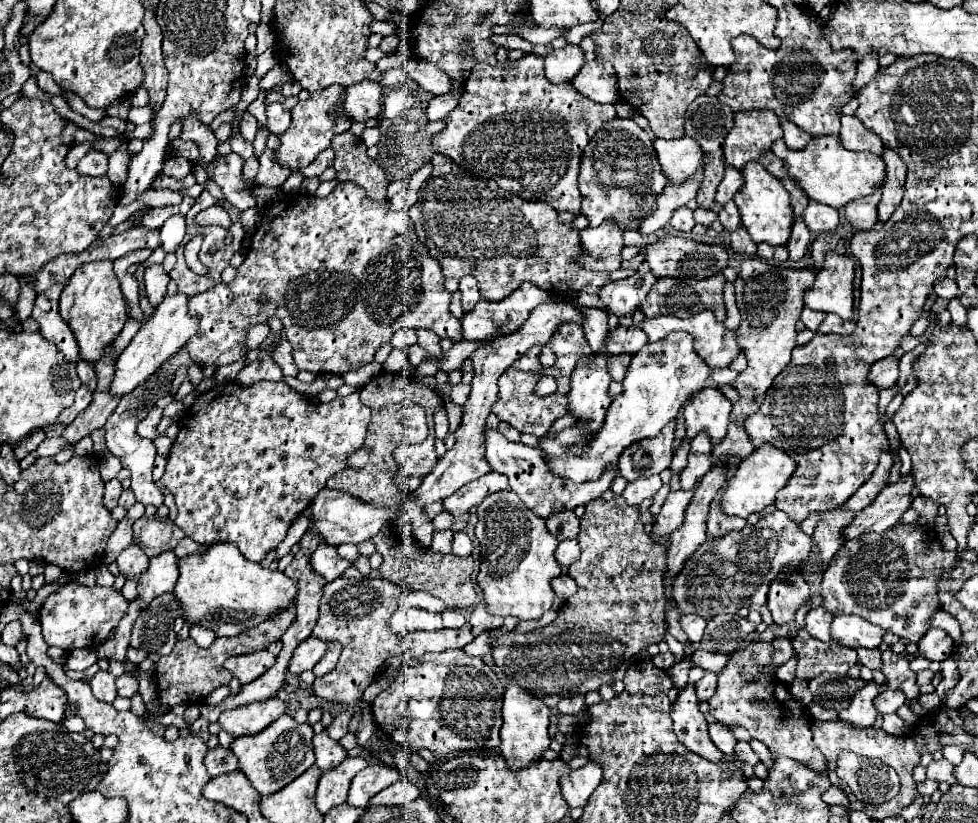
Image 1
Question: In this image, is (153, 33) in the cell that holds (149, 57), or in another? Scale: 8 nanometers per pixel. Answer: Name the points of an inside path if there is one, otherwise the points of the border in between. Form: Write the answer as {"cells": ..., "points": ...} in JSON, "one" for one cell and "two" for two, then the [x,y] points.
{"cells":"one","points":[[149,45]]}

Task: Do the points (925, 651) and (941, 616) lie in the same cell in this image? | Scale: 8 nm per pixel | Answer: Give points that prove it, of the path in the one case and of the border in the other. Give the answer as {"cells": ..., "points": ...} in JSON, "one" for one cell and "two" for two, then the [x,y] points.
{"cells":"two","points":[[931,626],[946,630],[950,634],[950,637],[952,637],[952,639],[954,640],[954,643],[956,645]]}

